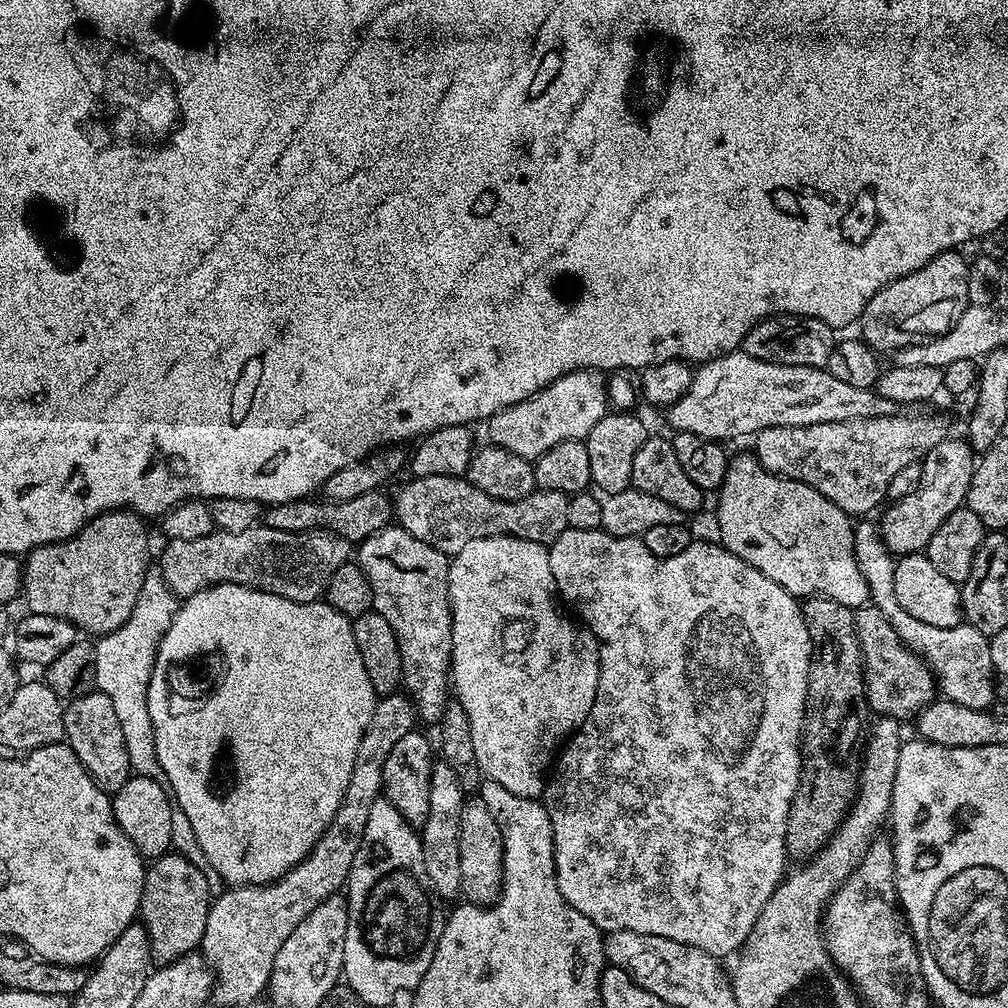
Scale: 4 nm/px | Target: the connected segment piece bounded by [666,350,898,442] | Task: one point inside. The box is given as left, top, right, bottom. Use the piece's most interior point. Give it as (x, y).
(733, 395)

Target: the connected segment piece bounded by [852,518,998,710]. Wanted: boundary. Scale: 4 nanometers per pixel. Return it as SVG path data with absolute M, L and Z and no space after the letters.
M871 519L861 520L864 521L855 525L852 537L856 561L864 575L870 603L878 610L882 610L890 626L894 626L900 641L927 664L932 675L936 677L936 687L943 699L953 700L971 708L991 709L992 695L997 695L998 688L994 683L989 637L983 636L974 625L967 622L943 628L942 626L926 626L918 622L918 618L910 618L910 614L906 614L906 610L898 606L898 598L894 598L896 560L893 553L888 551L884 540L880 537L879 527L873 521L872 524L868 521Z

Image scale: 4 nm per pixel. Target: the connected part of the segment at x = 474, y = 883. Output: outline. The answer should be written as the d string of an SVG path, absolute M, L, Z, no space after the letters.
M478 798L465 799L460 819L460 837L458 838L458 863L462 869L463 899L469 904L487 906L495 904L500 898L500 887L504 884L504 839L494 814Z

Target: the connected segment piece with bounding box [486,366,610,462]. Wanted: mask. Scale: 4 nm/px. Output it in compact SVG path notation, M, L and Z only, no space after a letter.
M577 367L550 382L550 386L538 394L489 416L486 421L487 439L502 450L510 450L510 454L518 454L533 462L546 454L550 446L558 446L558 442L584 440L610 411L604 381L605 377L599 371Z

